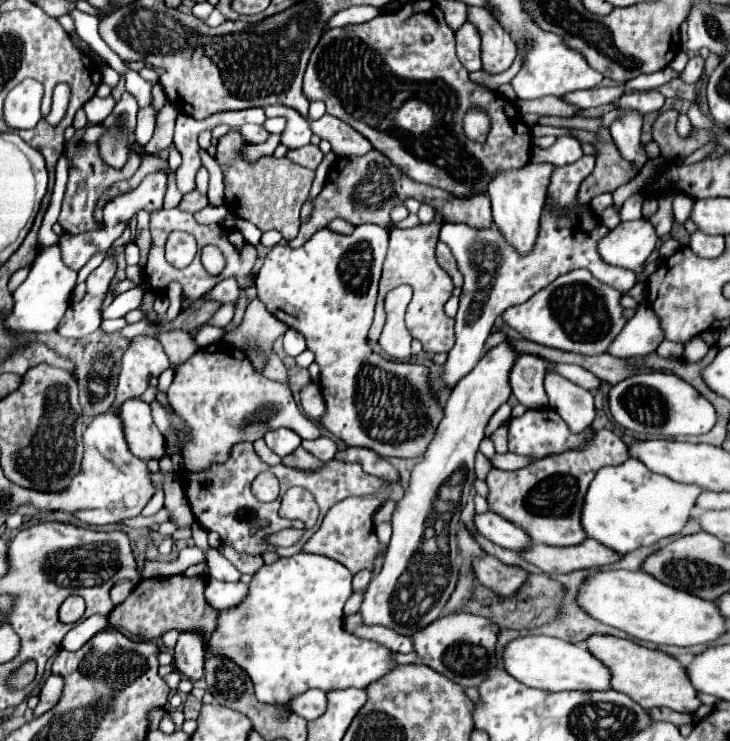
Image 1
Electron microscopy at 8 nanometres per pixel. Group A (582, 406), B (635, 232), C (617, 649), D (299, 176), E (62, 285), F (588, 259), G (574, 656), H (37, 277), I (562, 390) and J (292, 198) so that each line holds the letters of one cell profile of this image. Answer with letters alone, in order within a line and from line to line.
A I
B
C
D J
E H
F
G

